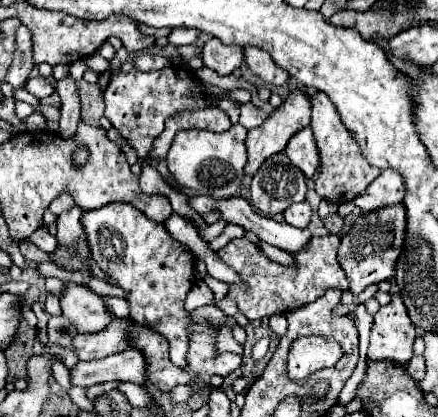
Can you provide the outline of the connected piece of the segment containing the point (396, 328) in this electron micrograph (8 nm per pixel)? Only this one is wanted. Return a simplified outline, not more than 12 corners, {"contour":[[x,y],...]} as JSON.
{"contour":[[401,294],[381,306],[369,358],[407,364],[417,330]]}

